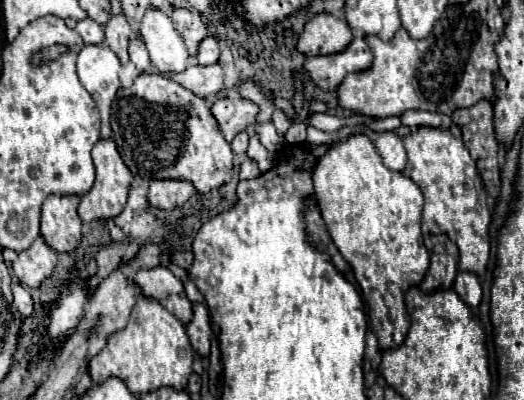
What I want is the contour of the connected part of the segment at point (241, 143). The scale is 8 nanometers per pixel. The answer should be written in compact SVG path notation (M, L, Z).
M239 132L239 134L233 138L231 148L233 148L233 152L235 152L237 156L243 156L243 154L247 152L247 144L249 144L249 136L247 136L247 132Z

